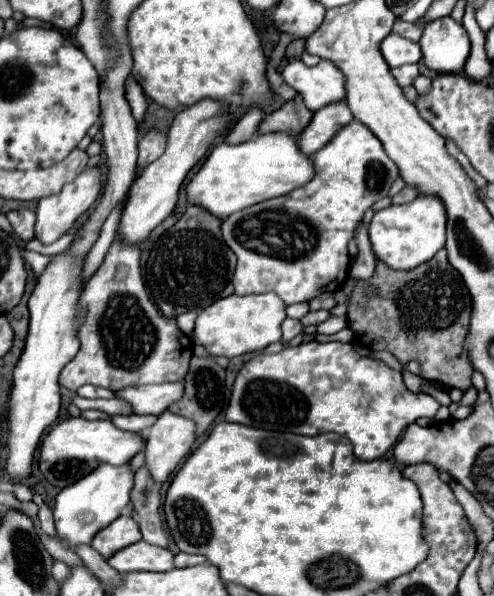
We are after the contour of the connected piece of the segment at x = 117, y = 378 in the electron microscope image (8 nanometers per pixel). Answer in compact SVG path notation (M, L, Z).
M118 240L112 242L106 260L98 268L98 272L88 280L84 292L80 296L80 308L86 312L82 324L78 326L78 340L80 350L74 360L62 368L60 372L60 386L76 392L84 384L108 388L112 392L124 390L130 384L164 384L164 382L178 382L188 372L188 362L192 358L192 340L176 328L174 318L166 318L158 312L150 292L140 276L140 248L132 244L120 244Z

